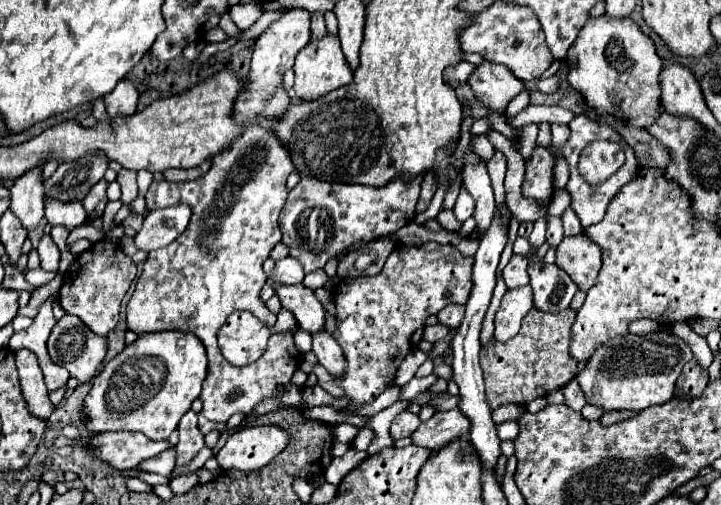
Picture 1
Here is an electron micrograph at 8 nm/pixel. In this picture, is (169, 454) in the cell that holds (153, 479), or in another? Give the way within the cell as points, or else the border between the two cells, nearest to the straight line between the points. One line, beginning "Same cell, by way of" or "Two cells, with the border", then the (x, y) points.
Two cells, with the border (136, 469), (136, 471), (155, 473), (161, 476), (169, 477)

